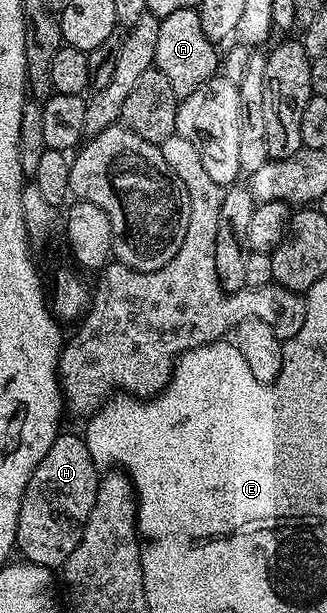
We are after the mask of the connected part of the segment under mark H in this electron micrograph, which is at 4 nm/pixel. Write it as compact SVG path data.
M61 434L56 437L50 450L46 450L46 458L42 458L42 462L38 462L32 471L20 500L16 548L27 563L53 570L63 569L82 538L86 518L90 518L90 510L94 506L100 477L98 465L94 458L90 458L83 435Z

